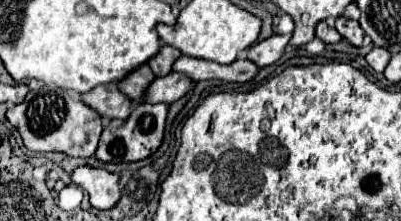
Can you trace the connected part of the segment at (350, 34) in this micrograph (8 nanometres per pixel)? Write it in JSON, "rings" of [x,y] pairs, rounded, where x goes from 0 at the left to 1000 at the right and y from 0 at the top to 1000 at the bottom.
{"rings":[[[848,72],[848,81],[838,81],[838,136],[843,136],[848,163],[863,172],[873,199],[883,199],[883,208],[898,208],[898,199],[903,199],[908,145],[903,145],[903,127],[898,127],[898,109],[893,109],[888,90],[873,90],[873,81]]]}

